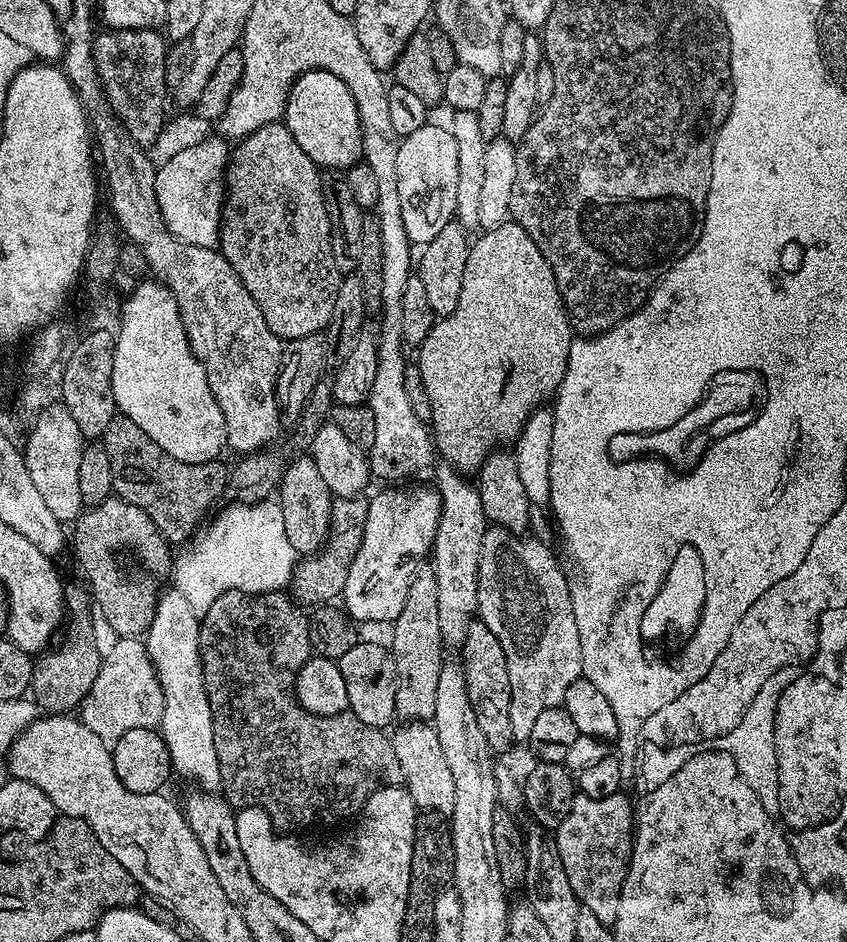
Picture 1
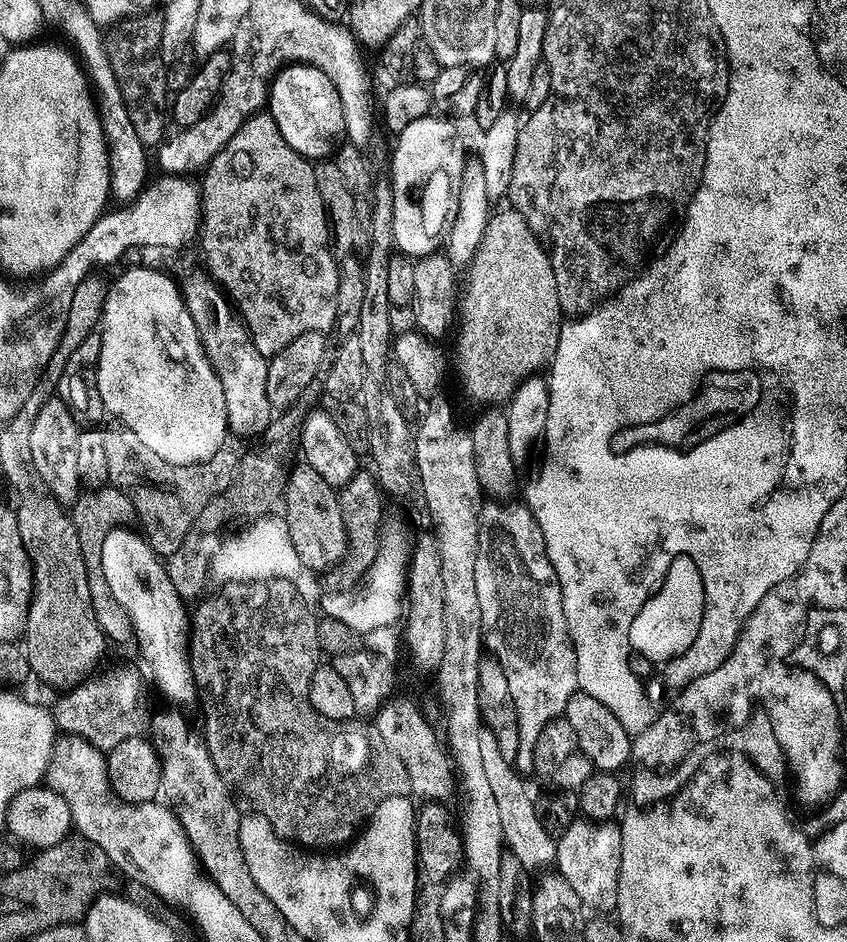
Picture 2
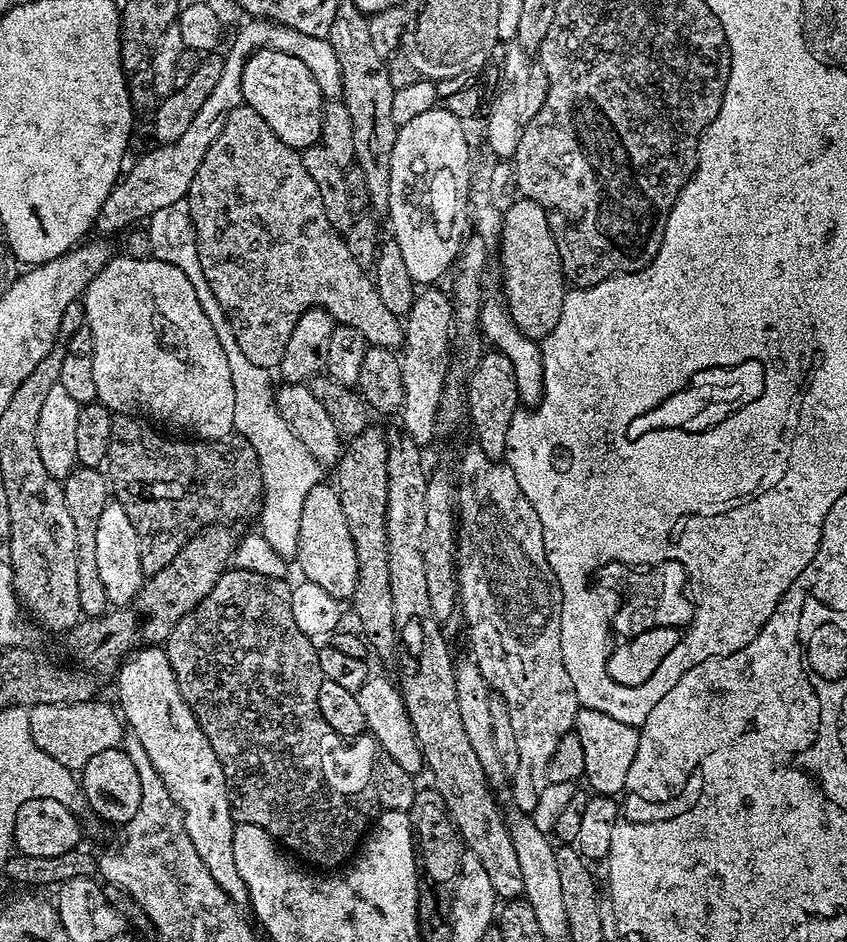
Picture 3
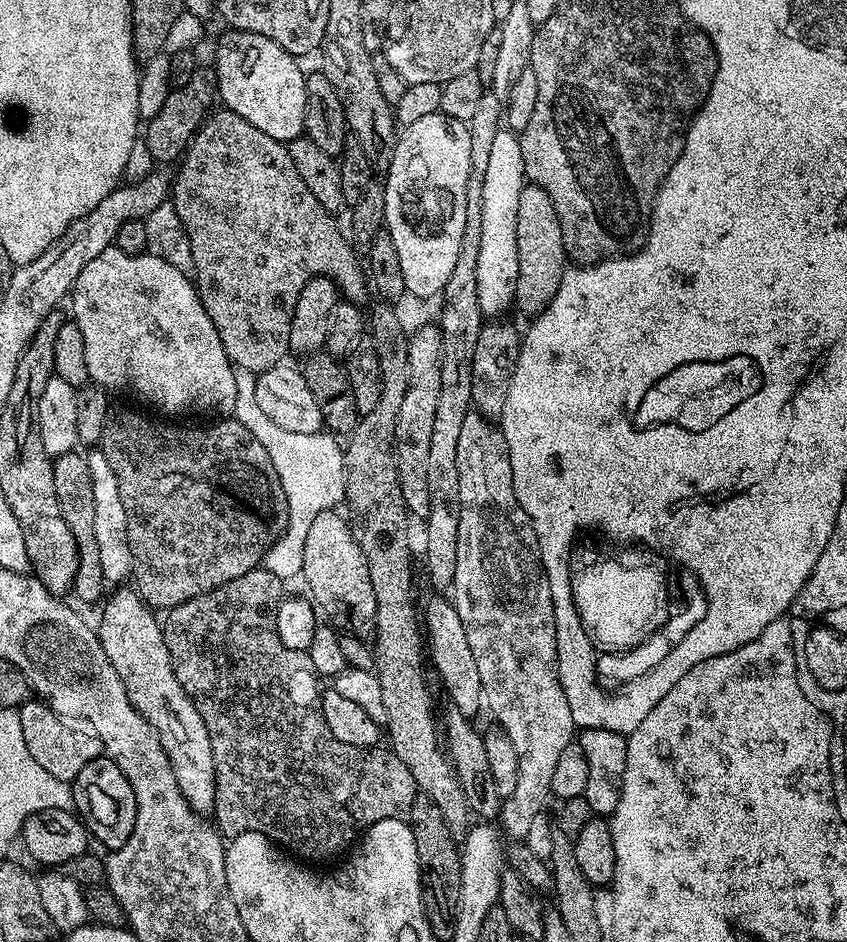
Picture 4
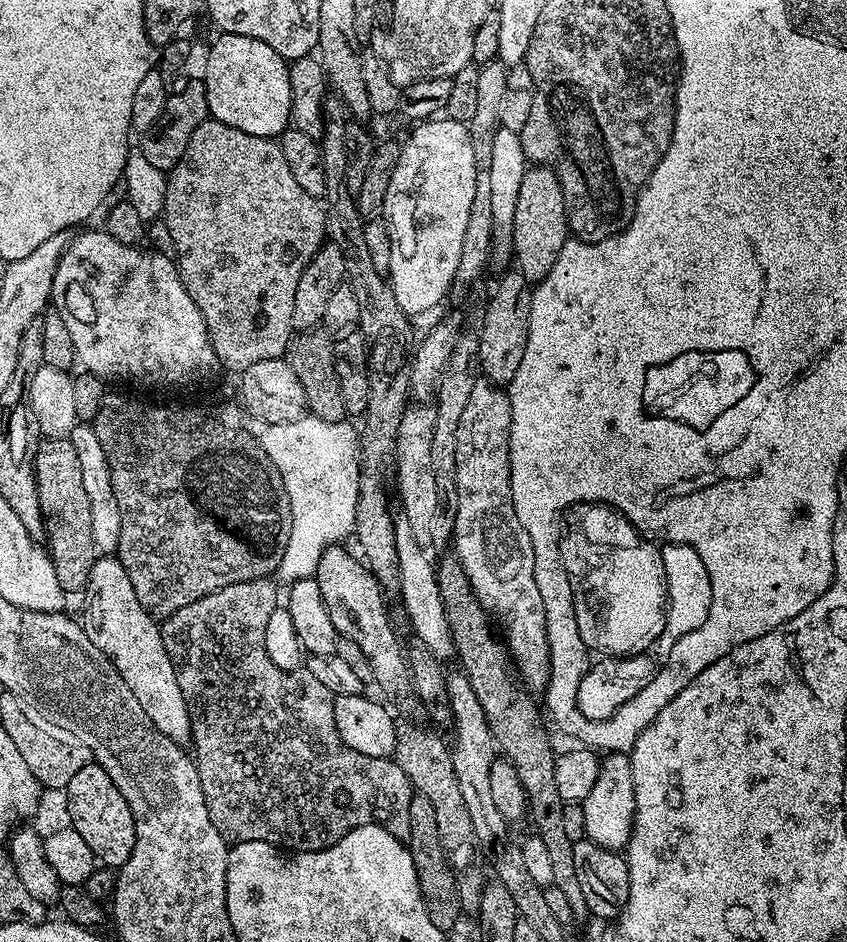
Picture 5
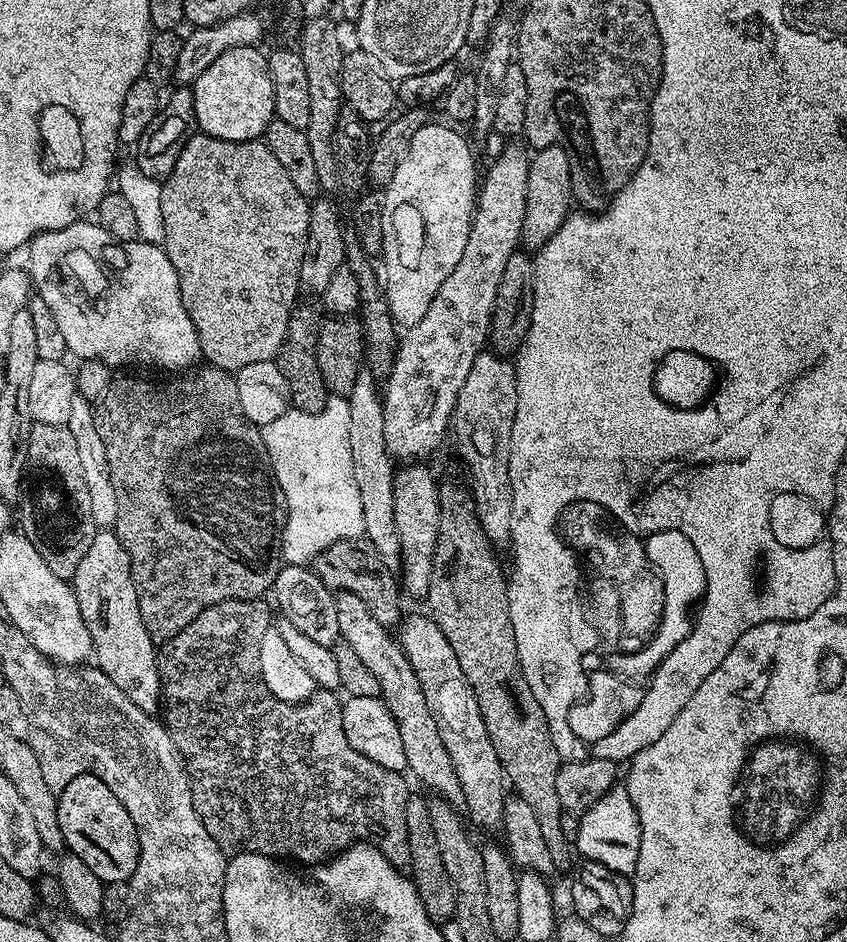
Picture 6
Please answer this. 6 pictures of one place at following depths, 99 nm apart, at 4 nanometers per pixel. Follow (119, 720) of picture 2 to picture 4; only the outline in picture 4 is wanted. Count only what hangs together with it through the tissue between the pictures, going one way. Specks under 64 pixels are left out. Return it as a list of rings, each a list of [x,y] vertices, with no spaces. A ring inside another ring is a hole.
[[[29,698],[20,705],[18,711],[22,724],[22,738],[26,740],[26,750],[30,750],[30,758],[34,758],[34,762],[38,762],[42,770],[54,774],[54,778],[71,782],[75,780],[78,770],[86,766],[86,762],[102,755],[101,742],[91,731],[81,730],[65,722],[56,713],[51,712],[47,703]]]

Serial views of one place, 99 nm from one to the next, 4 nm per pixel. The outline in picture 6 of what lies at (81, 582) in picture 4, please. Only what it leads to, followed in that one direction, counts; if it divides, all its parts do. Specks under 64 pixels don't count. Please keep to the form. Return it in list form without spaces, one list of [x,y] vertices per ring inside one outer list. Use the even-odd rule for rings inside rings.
[[[33,423],[26,462],[28,466],[24,486],[20,489],[18,501],[22,535],[36,547],[38,554],[42,554],[42,562],[50,566],[52,573],[58,574],[58,578],[71,581],[72,575],[78,570],[78,562],[86,558],[86,550],[90,550],[90,542],[94,542],[98,525],[94,514],[90,514],[90,493],[86,490],[86,477],[82,474],[78,445],[75,444],[74,434],[70,434],[67,424],[46,426]]]

